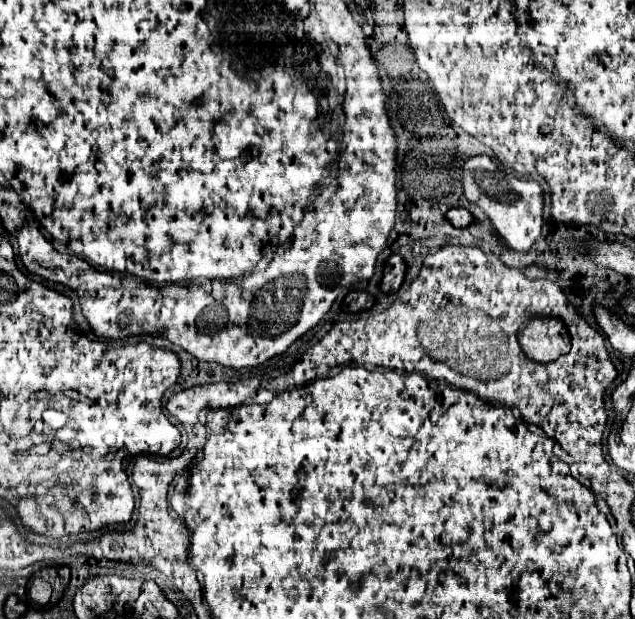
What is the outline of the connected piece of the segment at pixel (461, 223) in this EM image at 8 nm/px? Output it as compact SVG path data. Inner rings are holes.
M449 209L449 211L447 211L447 219L451 221L453 227L459 227L459 229L469 227L469 225L475 223L473 215L471 215L467 209Z

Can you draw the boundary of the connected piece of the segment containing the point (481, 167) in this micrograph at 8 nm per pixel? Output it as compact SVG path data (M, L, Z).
M475 155L461 163L461 183L467 201L481 207L489 217L491 225L505 239L505 243L515 251L529 251L535 239L541 235L543 225L543 189L535 181L521 181L503 171L501 165L491 161L487 155Z

